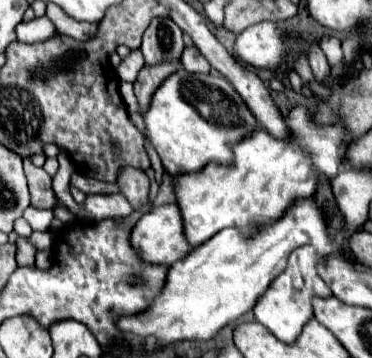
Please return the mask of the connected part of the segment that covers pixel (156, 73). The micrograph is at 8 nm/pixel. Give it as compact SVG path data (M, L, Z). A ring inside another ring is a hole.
M164 62L164 64L152 66L152 68L146 68L146 66L142 68L142 72L138 74L138 80L134 82L134 94L138 98L140 114L148 112L148 106L150 106L150 100L152 100L154 92L178 68L180 68L180 62Z

